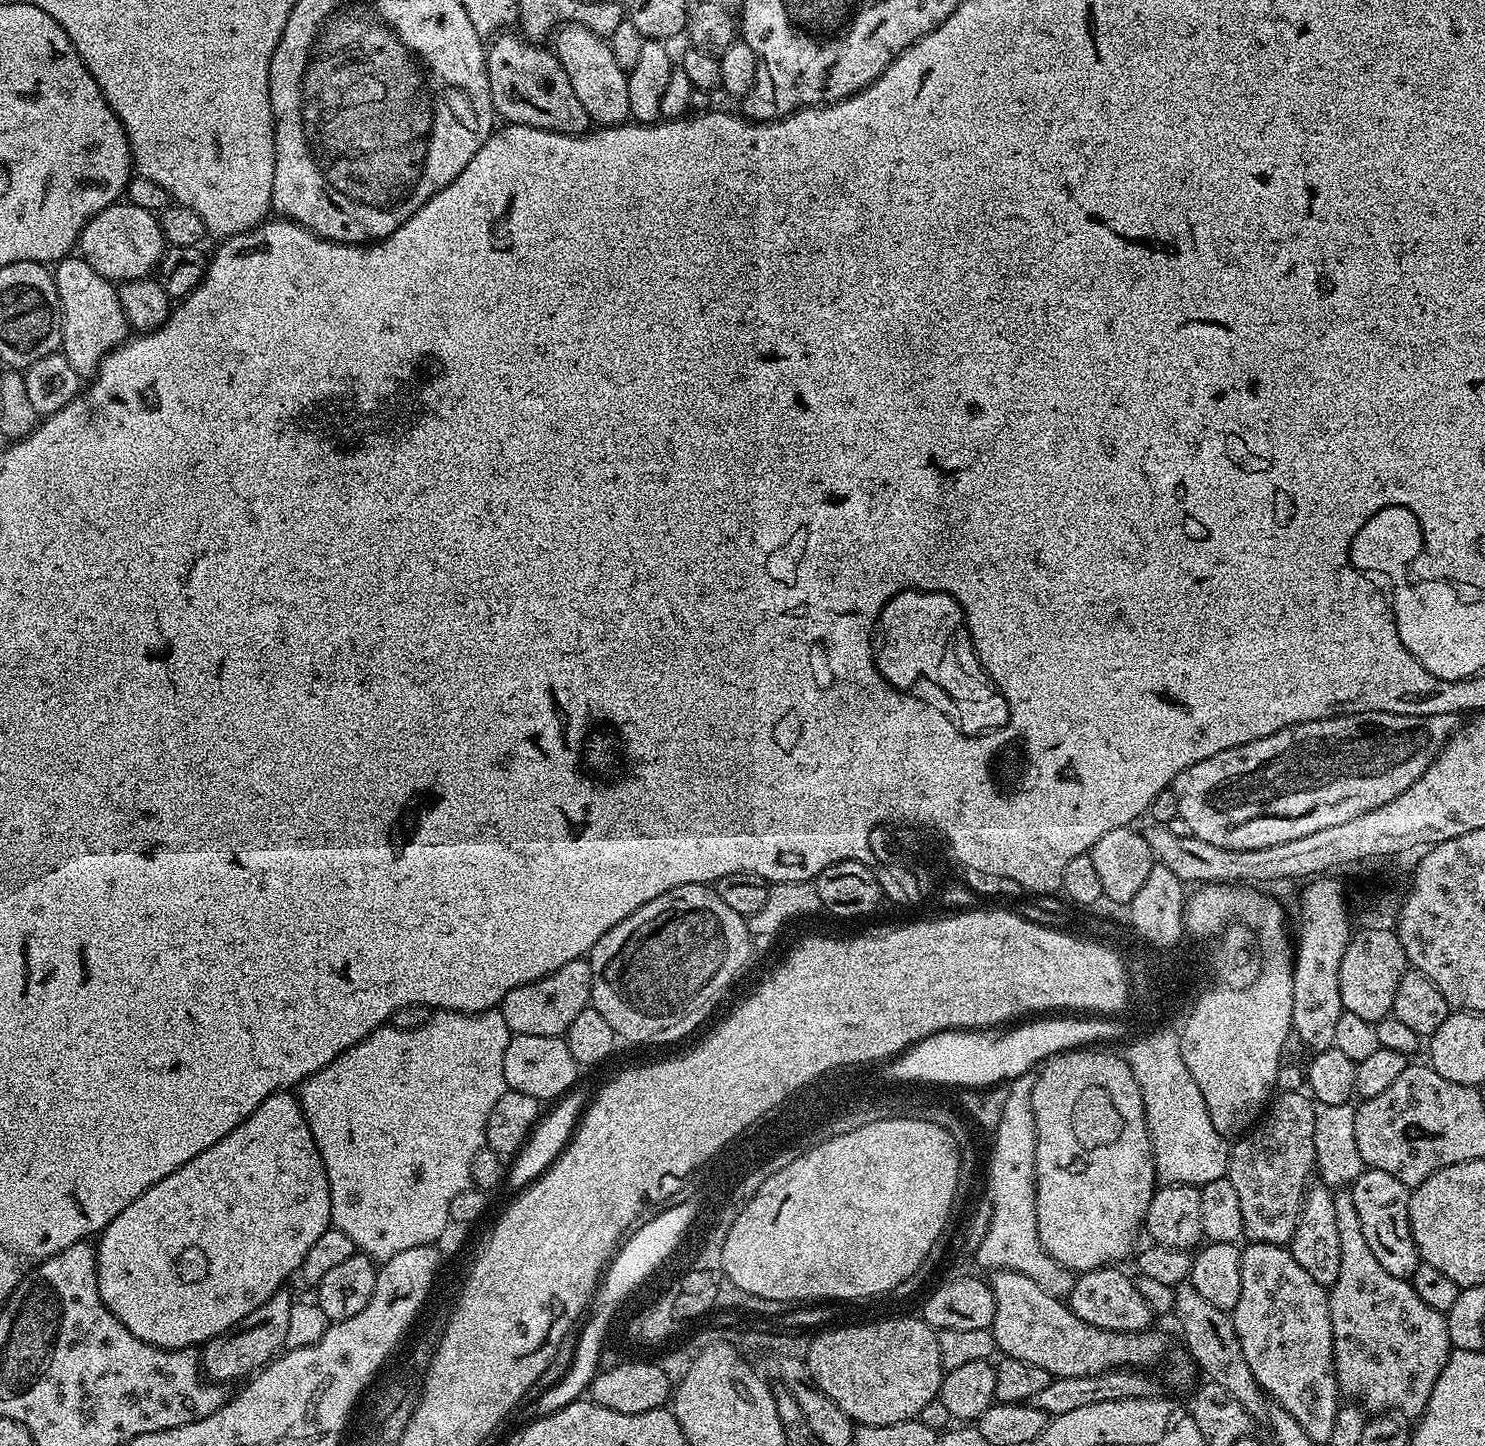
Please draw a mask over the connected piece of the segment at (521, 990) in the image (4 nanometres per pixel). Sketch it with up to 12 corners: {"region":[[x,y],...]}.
{"region":[[575,959],[500,1005],[513,1035],[565,1035],[592,996]]}

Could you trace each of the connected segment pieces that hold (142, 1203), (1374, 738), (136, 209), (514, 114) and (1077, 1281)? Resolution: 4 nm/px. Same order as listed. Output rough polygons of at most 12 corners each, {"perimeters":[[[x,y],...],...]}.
{"perimeters":[[[291,1091],[99,1233],[102,1302],[203,1346],[332,1224]],[[1453,714],[1292,724],[1182,770],[1192,833],[1262,850],[1390,802]],[[127,202],[80,231],[83,260],[113,282],[151,277],[157,213]],[[504,30],[487,45],[492,111],[589,131],[555,51]],[[1119,1267],[1079,1273],[1066,1303],[1090,1326],[1149,1331],[1152,1308]]]}

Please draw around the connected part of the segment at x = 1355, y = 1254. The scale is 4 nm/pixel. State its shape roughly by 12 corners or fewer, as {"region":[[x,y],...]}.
{"region":[[1335,1193],[1328,1292],[1341,1393],[1419,1418],[1453,1351],[1445,1313],[1374,1258]]}

